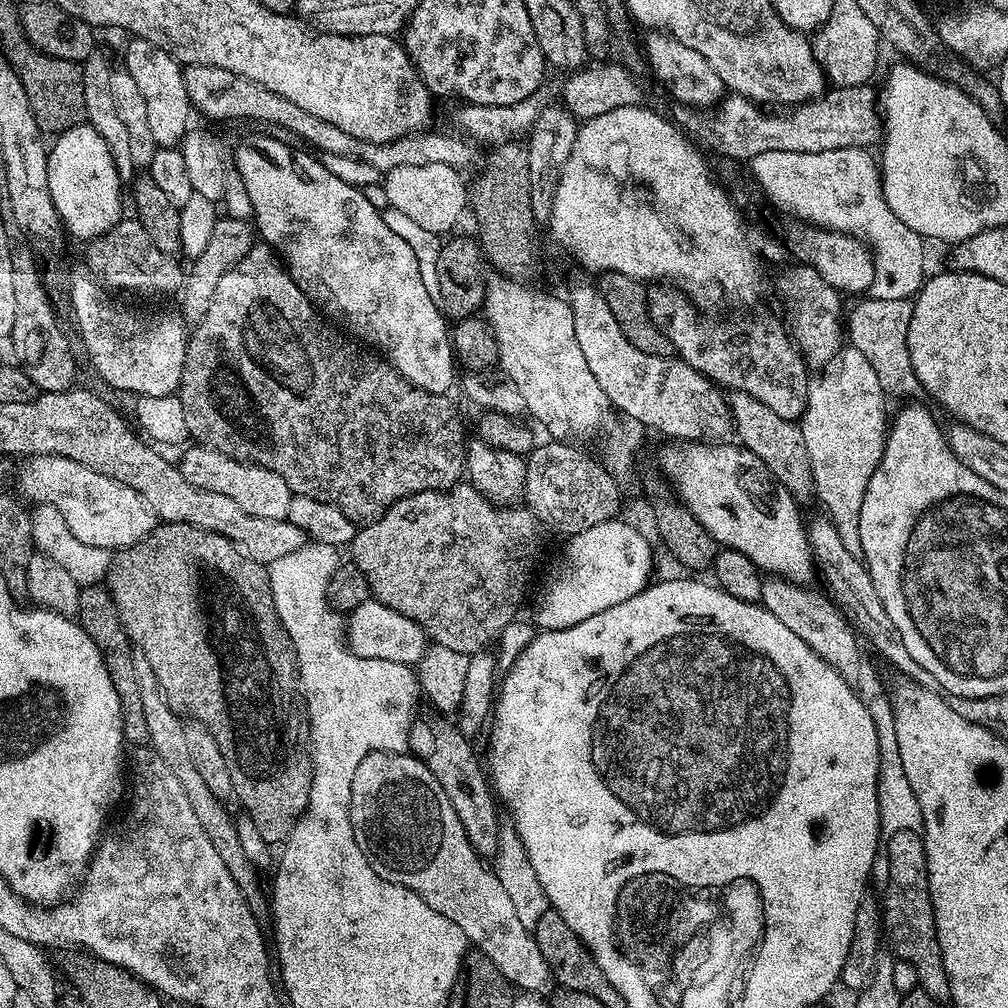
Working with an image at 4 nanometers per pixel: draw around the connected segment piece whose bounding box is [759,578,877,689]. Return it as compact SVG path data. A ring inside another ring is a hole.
M768 578L764 580L760 591L759 603L763 604L766 610L770 610L770 614L774 614L774 618L783 622L797 638L802 638L802 642L806 642L806 646L810 646L810 650L814 650L814 654L818 654L822 662L829 664L851 688L867 688L877 669L864 657L864 652L856 641L857 629L839 607L809 590L809 587L794 584L791 580Z

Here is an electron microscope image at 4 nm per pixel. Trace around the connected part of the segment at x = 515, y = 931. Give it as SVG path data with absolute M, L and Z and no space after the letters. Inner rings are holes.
M407 751L371 752L362 758L362 762L358 762L358 770L354 770L350 822L362 854L366 854L368 864L379 876L392 884L401 884L414 890L422 902L430 906L430 910L438 910L442 918L450 918L450 922L454 922L454 926L466 934L469 945L475 951L486 954L486 958L490 958L490 962L502 970L513 989L524 994L543 993L543 988L550 984L550 973L546 958L542 958L542 950L538 950L535 935L522 926L522 922L518 922L518 914L502 882L498 882L491 867L471 845L450 799L428 769L427 763L408 755Z

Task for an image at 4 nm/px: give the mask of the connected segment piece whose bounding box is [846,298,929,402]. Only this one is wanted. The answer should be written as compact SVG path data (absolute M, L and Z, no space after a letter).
M860 298L852 308L852 313L846 316L846 336L851 347L862 350L866 362L874 366L874 374L878 374L878 382L882 382L882 390L889 397L897 396L900 402L924 402L929 399L929 394L918 382L918 374L914 374L914 366L910 362L910 350L908 349L908 331L910 330L910 314L912 313L912 300L902 298L894 301L880 301L871 298Z

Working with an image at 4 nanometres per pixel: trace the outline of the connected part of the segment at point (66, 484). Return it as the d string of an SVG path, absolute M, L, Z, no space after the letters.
M40 455L29 457L23 464L24 468L20 472L20 488L23 494L31 501L31 503L46 504L54 506L56 510L60 513L62 518L66 520L66 526L70 527L70 530L74 533L74 538L80 539L86 546L98 546L99 548L106 550L119 550L124 547L136 544L140 540L144 540L145 537L151 535L153 529L157 525L157 517L148 504L145 503L144 499L138 494L137 491L131 490L130 487L124 486L122 483L118 483L116 479L108 478L104 474L98 474L97 471L90 470L89 467L84 466L80 462L74 462L73 459L68 459L65 456L50 456L50 455Z

